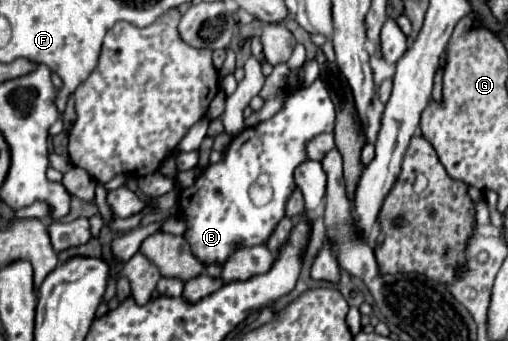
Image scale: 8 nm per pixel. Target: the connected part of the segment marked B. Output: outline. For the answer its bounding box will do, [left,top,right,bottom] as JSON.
[181,80,335,264]

